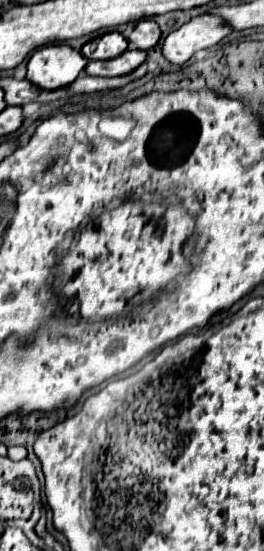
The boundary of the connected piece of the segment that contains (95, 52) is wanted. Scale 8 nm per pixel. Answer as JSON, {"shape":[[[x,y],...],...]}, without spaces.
{"shape":[[[107,32],[91,42],[87,42],[81,52],[87,60],[111,60],[127,50],[127,40],[119,32]]]}

